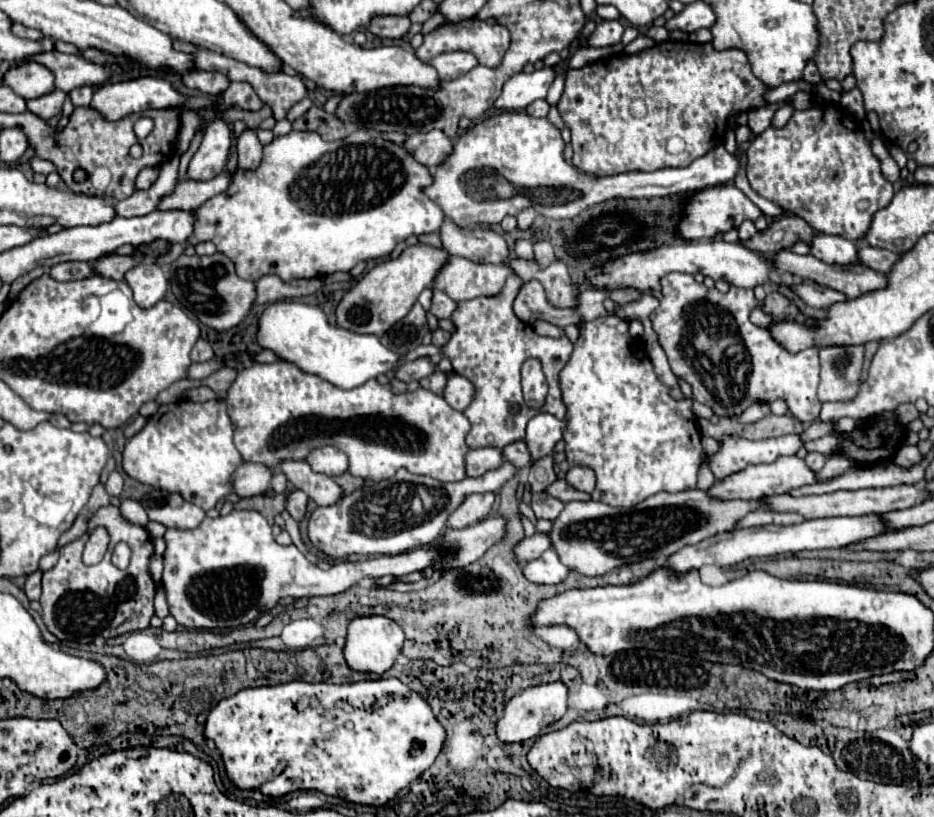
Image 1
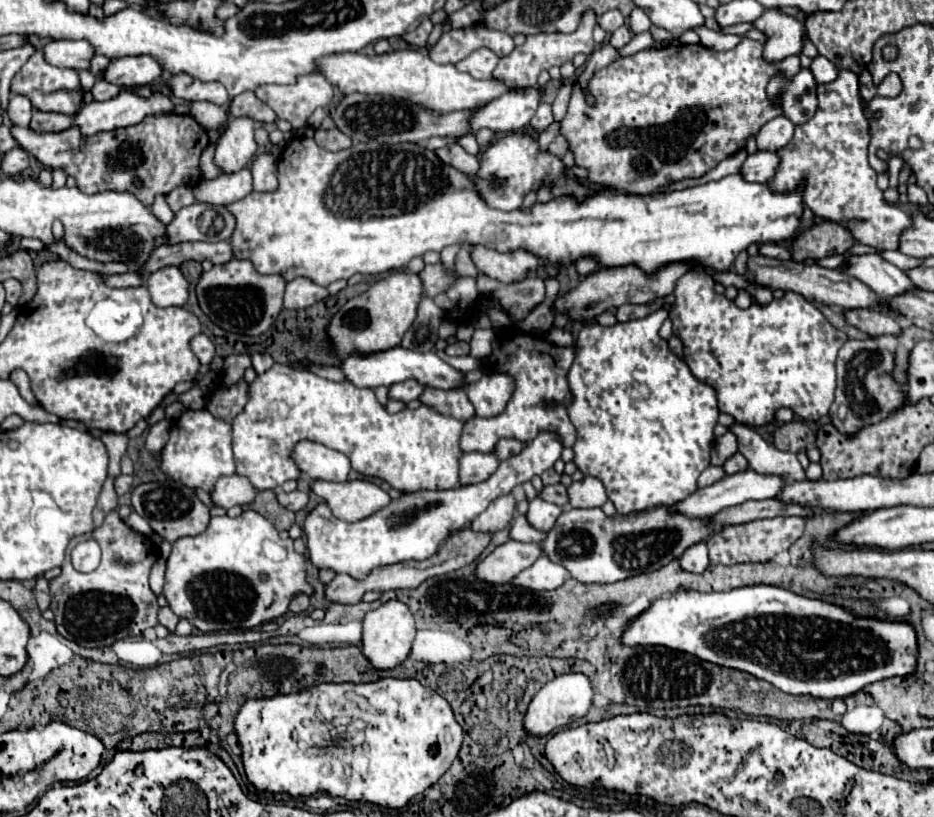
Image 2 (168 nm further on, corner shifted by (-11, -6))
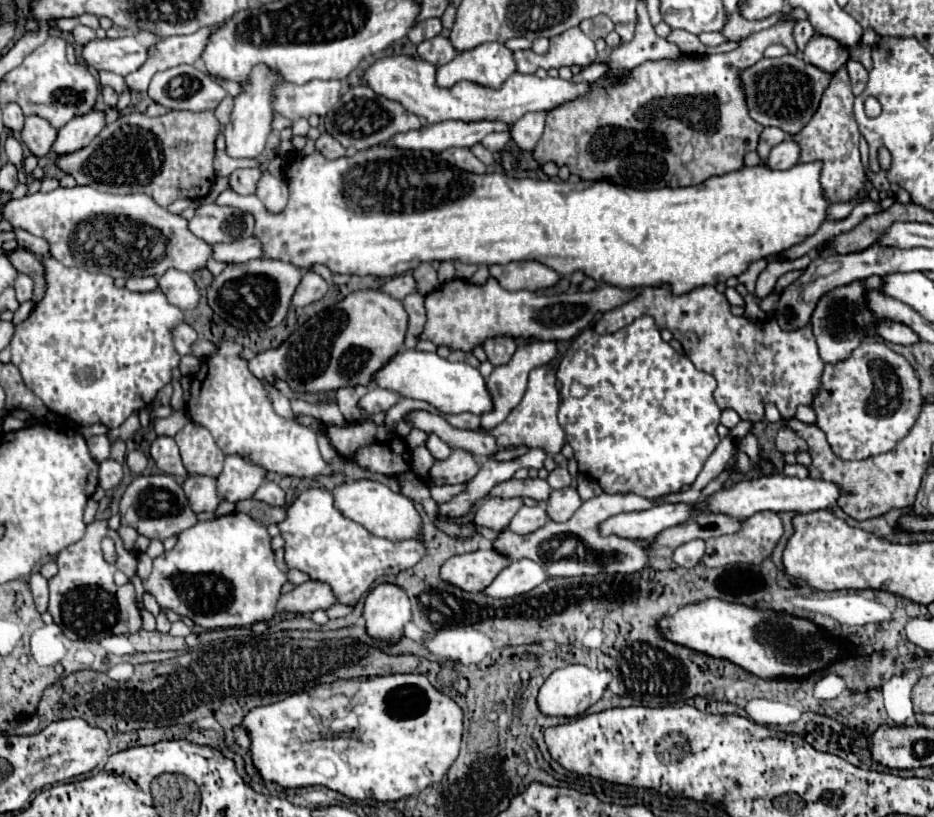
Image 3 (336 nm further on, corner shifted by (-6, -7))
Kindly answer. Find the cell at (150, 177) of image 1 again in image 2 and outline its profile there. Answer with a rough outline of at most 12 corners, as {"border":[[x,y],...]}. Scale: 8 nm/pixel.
{"border":[[163,195],[155,197],[151,205],[163,223],[171,223],[175,213],[169,213],[169,205]]}

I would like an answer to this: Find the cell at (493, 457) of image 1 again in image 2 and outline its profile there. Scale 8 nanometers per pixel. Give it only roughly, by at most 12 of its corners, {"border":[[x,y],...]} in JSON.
{"border":[[463,453],[459,483],[471,485],[495,473],[493,453]]}

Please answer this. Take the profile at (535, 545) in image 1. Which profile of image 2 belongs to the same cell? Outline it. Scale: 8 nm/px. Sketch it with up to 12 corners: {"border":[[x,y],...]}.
{"border":[[507,541],[477,563],[485,583],[509,583],[543,551]]}

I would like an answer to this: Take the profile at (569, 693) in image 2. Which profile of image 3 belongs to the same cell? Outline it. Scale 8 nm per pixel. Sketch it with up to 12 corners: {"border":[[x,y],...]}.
{"border":[[554,670],[538,692],[544,716],[574,718],[600,700],[608,670]]}

